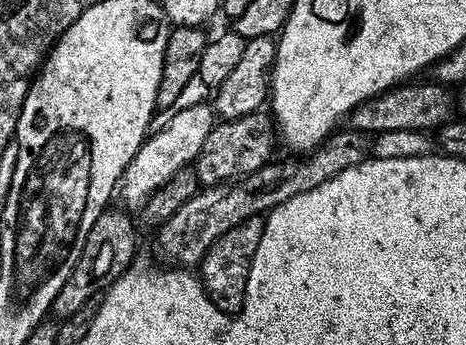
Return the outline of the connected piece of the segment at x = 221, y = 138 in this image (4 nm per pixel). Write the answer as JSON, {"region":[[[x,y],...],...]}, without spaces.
{"region":[[[264,113],[243,115],[240,119],[220,121],[213,126],[194,164],[196,175],[203,182],[201,184],[227,184],[260,170],[273,158],[272,127],[268,124],[269,116],[265,115]]]}

